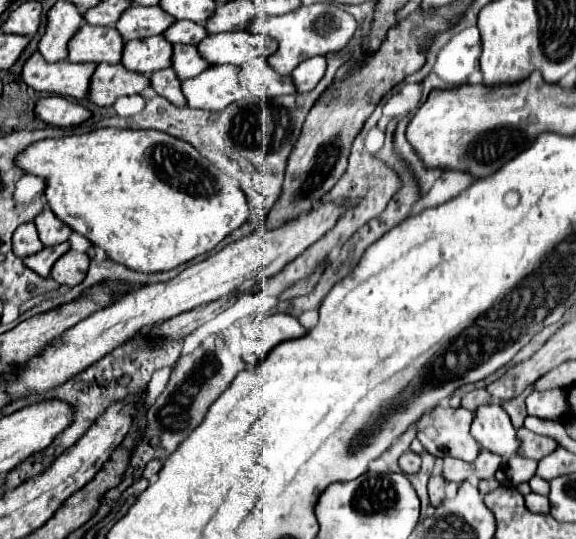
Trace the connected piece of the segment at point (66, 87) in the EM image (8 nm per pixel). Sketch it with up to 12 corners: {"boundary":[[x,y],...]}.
{"boundary":[[40,53],[22,77],[36,91],[86,101],[96,65],[48,63]]}

